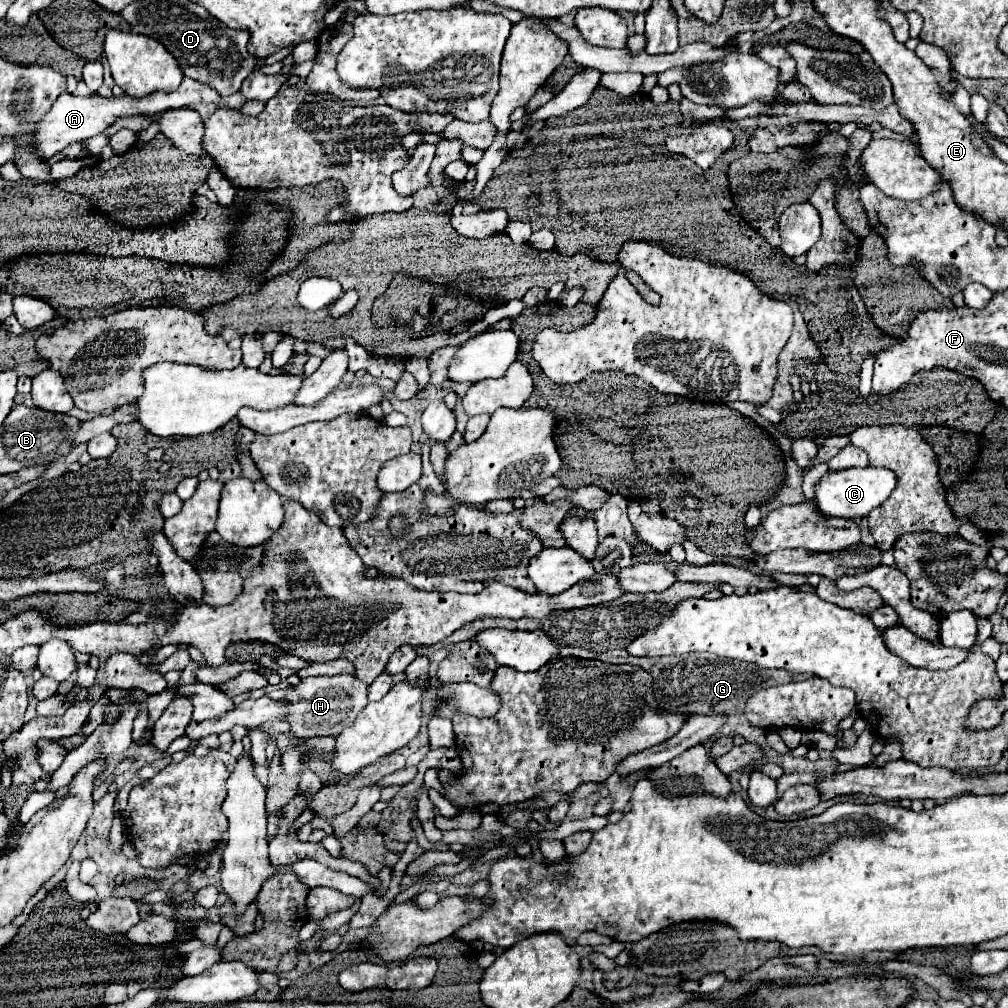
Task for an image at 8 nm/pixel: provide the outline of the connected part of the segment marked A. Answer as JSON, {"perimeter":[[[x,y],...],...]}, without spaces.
{"perimeter":[[[184,78],[178,90],[174,92],[156,92],[146,98],[130,98],[130,96],[112,96],[112,98],[98,98],[98,96],[74,96],[74,94],[62,94],[52,108],[44,114],[44,120],[36,124],[36,132],[32,134],[32,148],[40,156],[40,160],[48,160],[54,154],[58,154],[62,148],[66,148],[72,142],[92,138],[100,134],[108,124],[112,124],[116,118],[124,116],[140,116],[140,114],[156,114],[170,108],[184,108],[184,106],[196,106],[196,104],[218,104],[220,96],[214,88],[208,88],[204,84],[198,84],[196,80]]]}

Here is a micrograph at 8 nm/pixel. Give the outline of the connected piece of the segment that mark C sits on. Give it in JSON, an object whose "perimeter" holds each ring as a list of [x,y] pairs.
{"perimeter":[[[866,466],[840,472],[826,472],[826,476],[816,484],[816,504],[824,516],[860,518],[868,516],[868,512],[884,504],[884,500],[888,500],[894,488],[896,488],[896,474],[888,468]]]}

